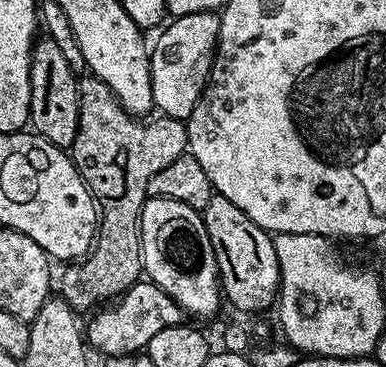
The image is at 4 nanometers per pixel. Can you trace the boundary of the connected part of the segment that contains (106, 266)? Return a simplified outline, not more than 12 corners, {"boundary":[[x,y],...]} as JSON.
{"boundary":[[79,81],[74,167],[100,207],[63,269],[75,312],[139,281],[142,206],[188,150],[185,121],[139,120]]}

